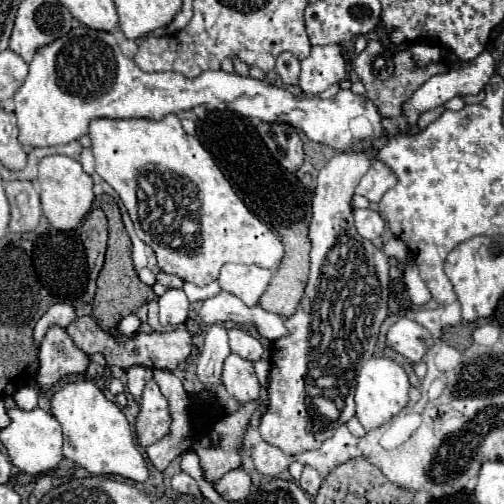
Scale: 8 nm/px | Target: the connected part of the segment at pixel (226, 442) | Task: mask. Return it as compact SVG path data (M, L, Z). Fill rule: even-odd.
M248 402L248 404L242 404L238 412L234 414L226 414L224 418L220 418L218 422L214 422L210 426L210 430L198 434L194 438L194 450L200 458L200 466L202 466L202 472L204 472L204 478L208 482L218 482L226 472L234 470L234 468L240 468L242 466L242 460L240 460L240 448L242 448L242 440L244 440L244 432L248 428L248 420L250 416L256 412L258 408L258 402Z

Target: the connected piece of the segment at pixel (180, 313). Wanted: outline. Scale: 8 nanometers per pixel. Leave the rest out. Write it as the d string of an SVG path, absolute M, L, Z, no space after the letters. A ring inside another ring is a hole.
M168 290L164 296L158 298L160 304L160 324L166 328L176 328L186 322L190 302L184 290Z

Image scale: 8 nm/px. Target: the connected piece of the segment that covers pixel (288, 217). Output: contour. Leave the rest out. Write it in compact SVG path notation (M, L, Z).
M208 112L208 116L198 122L196 136L214 156L222 172L226 172L232 188L238 192L238 196L242 196L244 204L268 228L276 228L278 236L286 244L286 260L282 260L268 290L262 294L260 306L284 318L292 316L304 296L310 272L310 238L306 224L312 220L312 192L306 192L308 188L304 188L296 174L284 170L272 158L266 146L262 146L260 136L248 118L242 118L234 112Z

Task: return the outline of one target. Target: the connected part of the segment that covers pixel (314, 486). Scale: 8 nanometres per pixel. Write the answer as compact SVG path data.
M304 466L304 472L302 472L302 476L300 476L300 486L308 492L308 494L316 494L318 490L320 490L320 484L322 484L322 478L320 478L320 474L314 470L314 468L310 468L310 466Z

